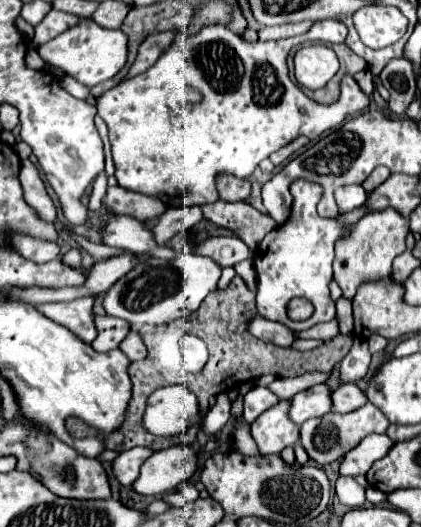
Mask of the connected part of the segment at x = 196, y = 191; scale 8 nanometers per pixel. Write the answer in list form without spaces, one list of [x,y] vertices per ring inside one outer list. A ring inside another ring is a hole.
[[[338,20],[316,22],[306,34],[270,40],[270,42],[246,42],[238,34],[224,26],[204,28],[198,34],[180,32],[174,44],[170,44],[158,62],[144,74],[132,80],[122,80],[116,88],[108,90],[98,98],[98,116],[108,126],[108,138],[112,144],[112,156],[116,166],[116,180],[122,188],[158,196],[168,208],[176,206],[204,206],[218,200],[216,196],[216,176],[220,172],[230,172],[238,178],[246,178],[254,168],[268,158],[272,152],[290,144],[296,136],[308,136],[310,140],[339,128],[348,116],[358,114],[368,108],[370,98],[358,88],[350,75],[342,78],[340,100],[324,106],[310,100],[298,86],[292,84],[288,76],[286,58],[290,48],[302,42],[344,42],[346,26]],[[194,88],[202,94],[200,102],[179,103],[180,90]]]

